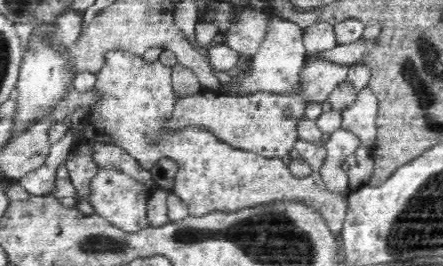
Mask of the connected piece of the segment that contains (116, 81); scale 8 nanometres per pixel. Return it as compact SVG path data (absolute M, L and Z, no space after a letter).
M129 52L108 55L106 66L96 74L96 83L91 83L90 92L96 92L98 101L82 121L79 142L64 160L77 196L87 200L91 180L100 168L91 158L91 148L109 143L123 148L148 171L159 159L173 159L178 164L173 191L188 206L189 216L205 217L213 212L239 212L277 202L300 202L322 218L333 236L341 232L348 196L328 191L320 173L313 171L303 178L293 177L281 158L268 159L255 152L233 149L217 141L207 129L189 126L177 135L165 135L162 124L179 99L173 91L172 72L171 66L159 60L145 62Z

